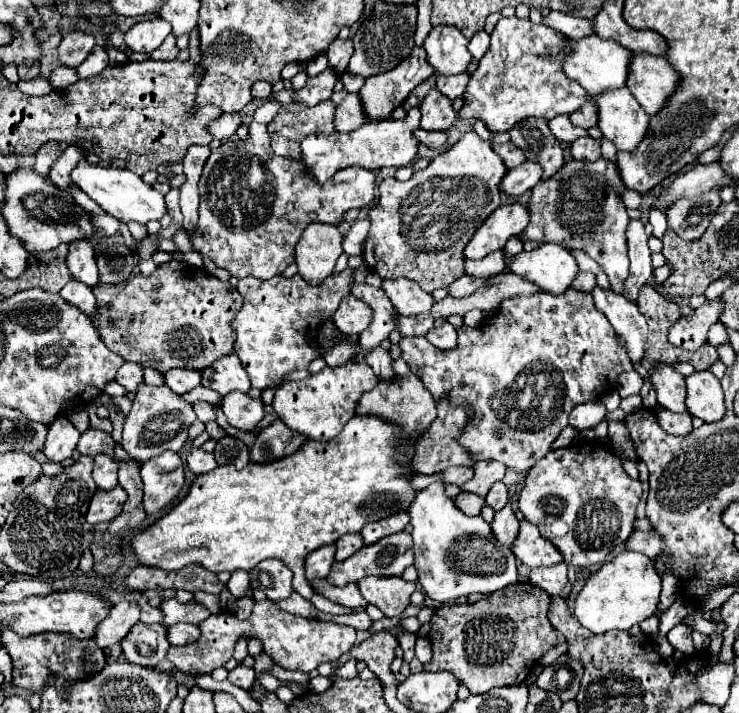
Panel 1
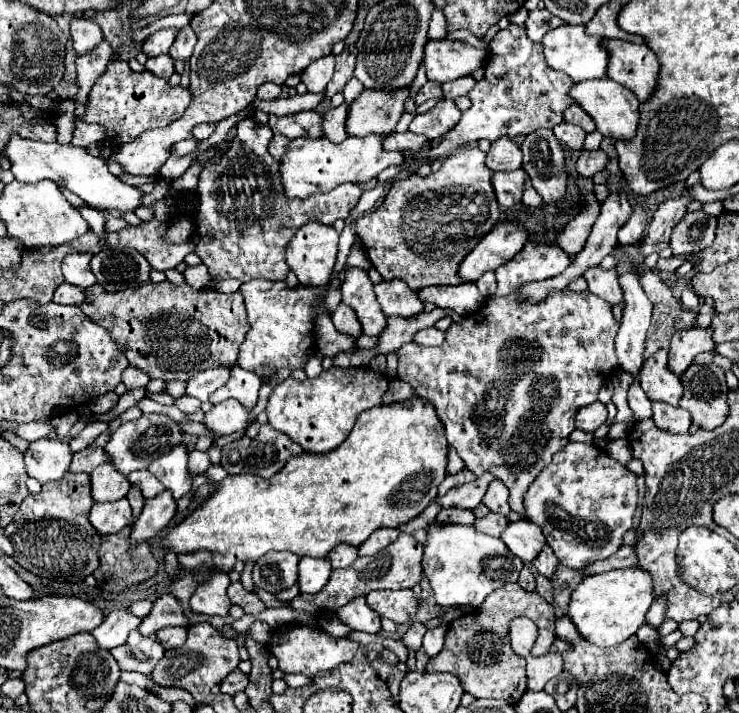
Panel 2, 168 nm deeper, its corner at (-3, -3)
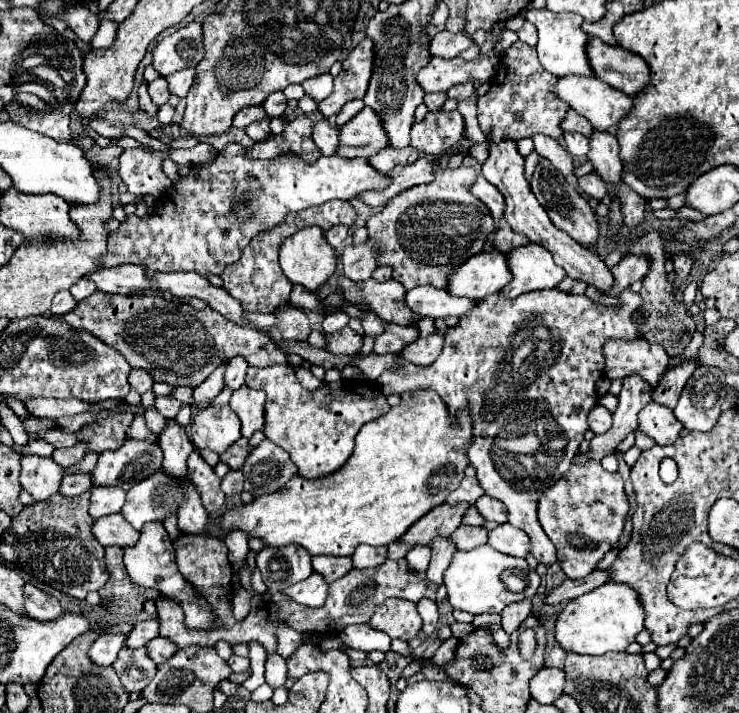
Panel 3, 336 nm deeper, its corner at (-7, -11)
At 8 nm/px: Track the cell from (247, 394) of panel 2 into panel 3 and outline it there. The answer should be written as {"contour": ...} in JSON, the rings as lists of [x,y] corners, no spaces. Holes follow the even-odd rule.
{"contour":[[[247,385],[239,387],[231,395],[229,407],[237,413],[241,421],[241,433],[249,439],[255,431],[263,429],[263,405],[265,405],[265,391],[249,389]]]}

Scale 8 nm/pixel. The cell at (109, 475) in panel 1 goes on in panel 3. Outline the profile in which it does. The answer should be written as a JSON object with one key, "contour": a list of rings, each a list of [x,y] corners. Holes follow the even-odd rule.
{"contour":[[[93,487],[89,515],[93,519],[119,513],[125,503],[125,491],[121,487]]]}

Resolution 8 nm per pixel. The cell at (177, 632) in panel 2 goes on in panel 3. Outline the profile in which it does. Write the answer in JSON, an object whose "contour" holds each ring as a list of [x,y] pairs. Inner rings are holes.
{"contour":[[[157,637],[157,639],[147,643],[147,653],[149,653],[149,657],[153,659],[155,665],[161,665],[175,651],[177,651],[177,647],[173,643],[169,643],[169,639],[165,639],[165,637]]]}

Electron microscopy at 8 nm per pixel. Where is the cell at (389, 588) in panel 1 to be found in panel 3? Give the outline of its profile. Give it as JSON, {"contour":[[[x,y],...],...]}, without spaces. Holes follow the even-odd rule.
{"contour":[[[387,599],[371,617],[369,625],[387,633],[393,639],[411,641],[421,631],[421,617],[417,605],[405,599]]]}

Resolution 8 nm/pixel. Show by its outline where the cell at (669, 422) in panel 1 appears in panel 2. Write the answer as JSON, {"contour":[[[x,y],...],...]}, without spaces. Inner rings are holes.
{"contour":[[[653,403],[653,421],[657,427],[667,429],[671,433],[687,433],[691,427],[689,411],[667,403]]]}

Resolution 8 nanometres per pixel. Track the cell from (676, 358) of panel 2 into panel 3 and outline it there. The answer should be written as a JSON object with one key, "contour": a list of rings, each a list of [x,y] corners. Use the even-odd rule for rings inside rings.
{"contour":[[[691,359],[691,361],[677,365],[675,369],[667,371],[663,375],[661,383],[653,389],[653,401],[659,403],[659,405],[665,405],[669,409],[675,409],[677,399],[679,399],[683,387],[685,387],[687,379],[693,375],[695,367],[697,367],[697,363],[695,363],[695,359]]]}

